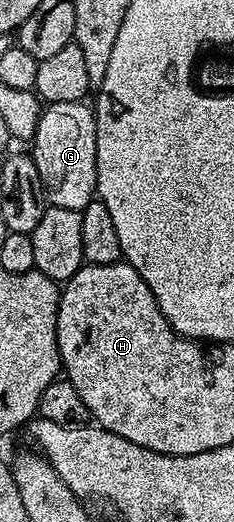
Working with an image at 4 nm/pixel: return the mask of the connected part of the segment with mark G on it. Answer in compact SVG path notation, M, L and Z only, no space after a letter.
M61 101L44 105L43 114L37 120L37 132L29 143L29 153L33 164L37 166L37 176L41 178L43 193L50 205L82 212L96 197L97 128L94 109L86 101Z

